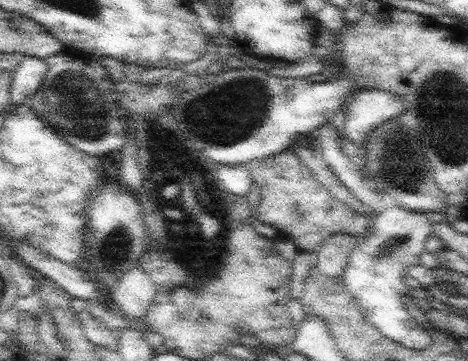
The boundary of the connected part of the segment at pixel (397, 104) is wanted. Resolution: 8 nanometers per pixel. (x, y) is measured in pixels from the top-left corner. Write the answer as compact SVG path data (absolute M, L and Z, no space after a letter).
M381 88L362 89L345 105L344 135L355 143L364 144L368 132L404 112L403 96Z

